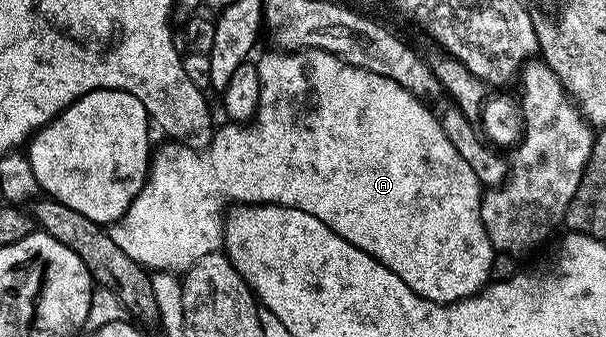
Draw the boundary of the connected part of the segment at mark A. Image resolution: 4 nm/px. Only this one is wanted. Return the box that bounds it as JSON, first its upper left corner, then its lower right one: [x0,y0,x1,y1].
[109,50,496,302]

